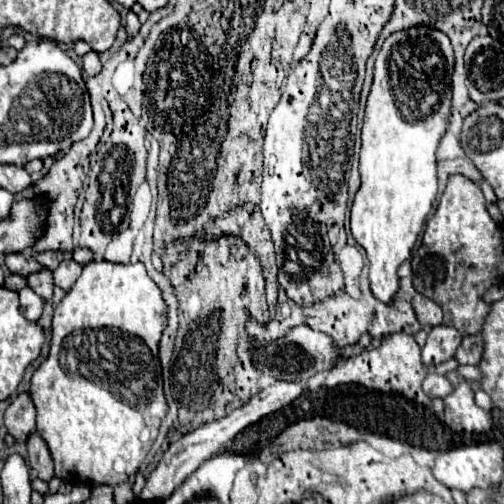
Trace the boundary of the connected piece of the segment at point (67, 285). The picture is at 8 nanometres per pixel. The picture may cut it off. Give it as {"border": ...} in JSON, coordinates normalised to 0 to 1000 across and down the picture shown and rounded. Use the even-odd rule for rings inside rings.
{"border":[[[141,514],[141,518],[125,518],[125,522],[109,534],[109,542],[105,542],[109,565],[121,569],[125,577],[137,577],[137,573],[149,565],[153,550],[161,546],[161,538],[165,538],[165,530],[161,530],[157,522],[149,522],[145,514]]]}

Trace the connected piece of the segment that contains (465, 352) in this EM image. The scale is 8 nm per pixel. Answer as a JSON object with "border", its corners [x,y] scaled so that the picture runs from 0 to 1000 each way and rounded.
{"border":[[[950,661],[927,665],[903,700],[903,712],[915,724],[950,724],[954,708],[958,708],[958,669]]]}

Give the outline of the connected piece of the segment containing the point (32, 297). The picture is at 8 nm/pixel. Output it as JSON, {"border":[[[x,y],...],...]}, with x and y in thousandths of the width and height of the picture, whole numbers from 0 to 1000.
{"border":[[[46,569],[46,573],[38,577],[38,593],[42,593],[42,621],[50,625],[50,633],[73,637],[73,633],[81,629],[81,617],[85,617],[85,597],[81,597],[81,589],[73,589],[65,573]]]}

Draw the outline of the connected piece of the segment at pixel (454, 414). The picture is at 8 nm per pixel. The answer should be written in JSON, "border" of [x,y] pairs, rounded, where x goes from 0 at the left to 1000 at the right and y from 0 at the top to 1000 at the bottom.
{"border":[[[915,756],[899,780],[891,780],[883,792],[883,843],[903,859],[970,859],[978,851],[974,819],[954,812],[938,792],[938,772],[927,756]]]}

